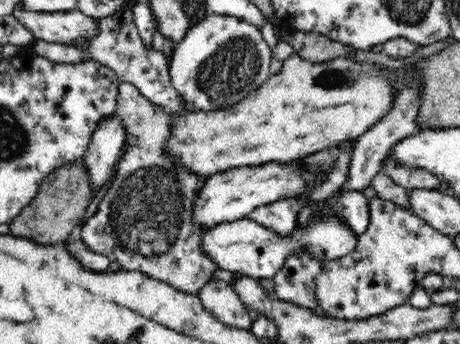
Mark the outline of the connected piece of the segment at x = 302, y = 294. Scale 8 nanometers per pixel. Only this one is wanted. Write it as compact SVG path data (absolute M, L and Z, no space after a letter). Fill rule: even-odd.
M298 245L294 247L282 267L273 275L275 283L275 295L276 299L282 302L291 303L294 306L308 309L318 316L324 316L324 318L332 318L331 315L327 315L325 311L319 306L317 300L316 276L322 271L324 267L324 259L319 257L311 247L305 247L305 245Z

